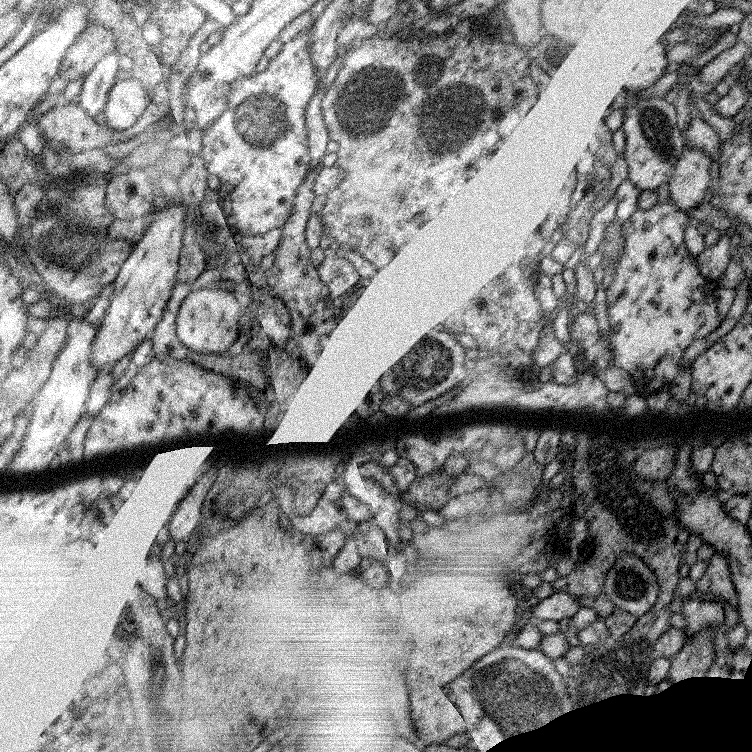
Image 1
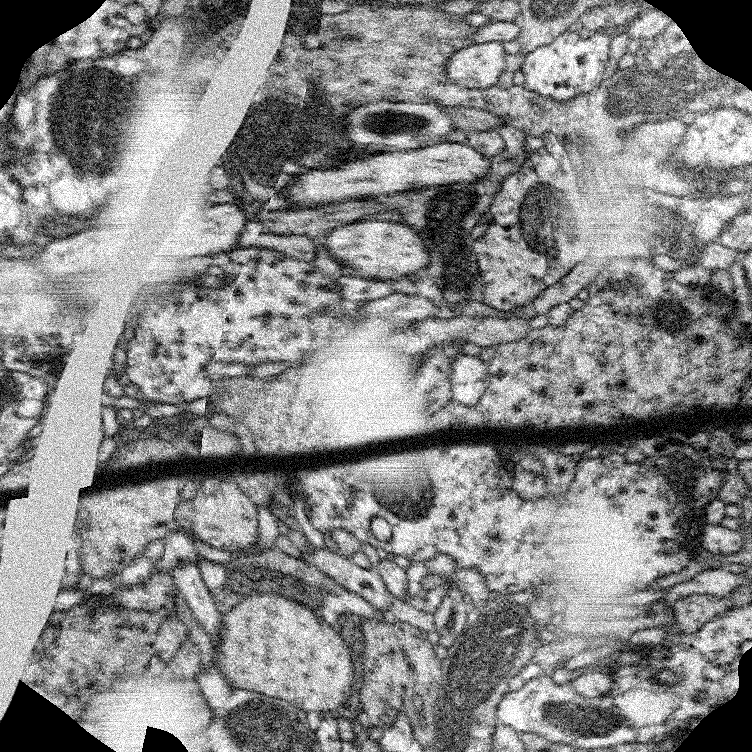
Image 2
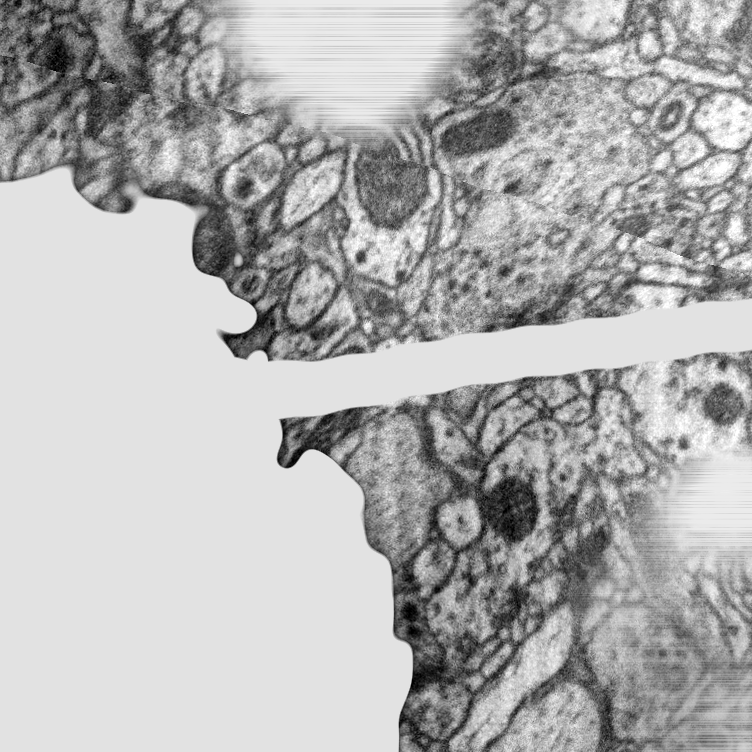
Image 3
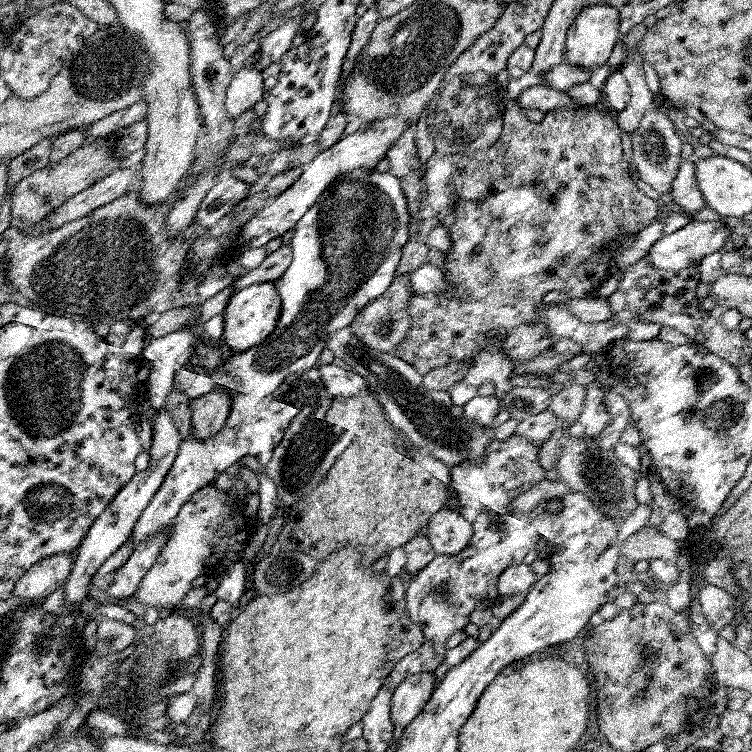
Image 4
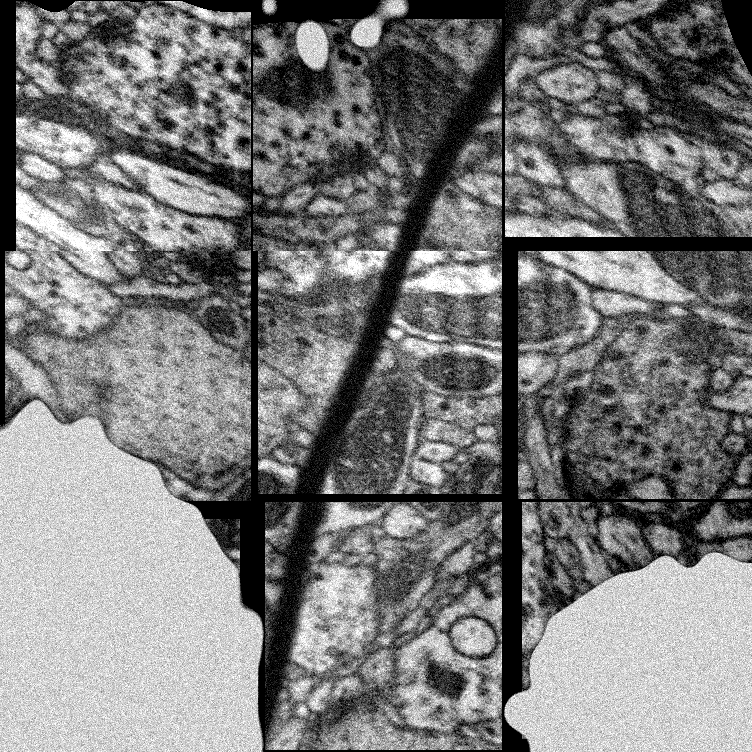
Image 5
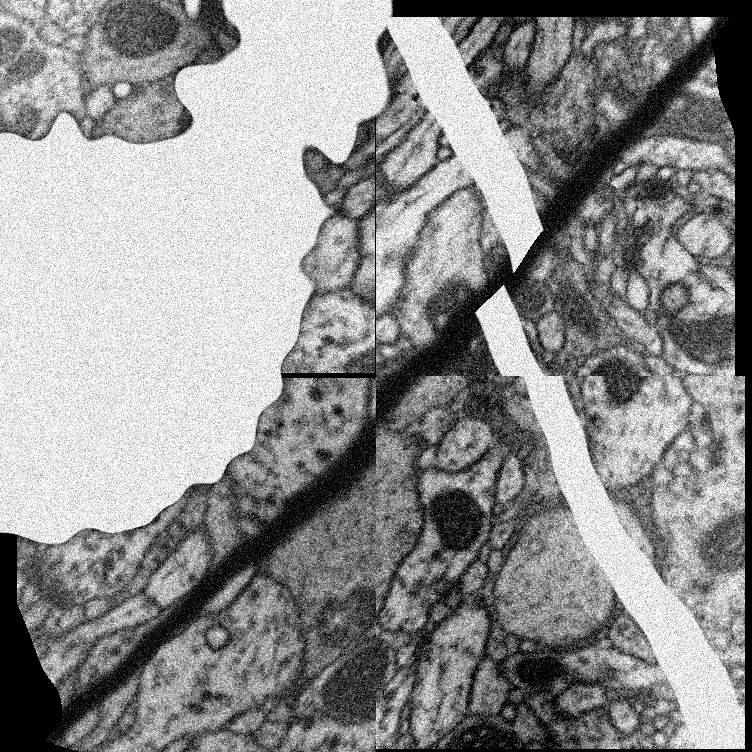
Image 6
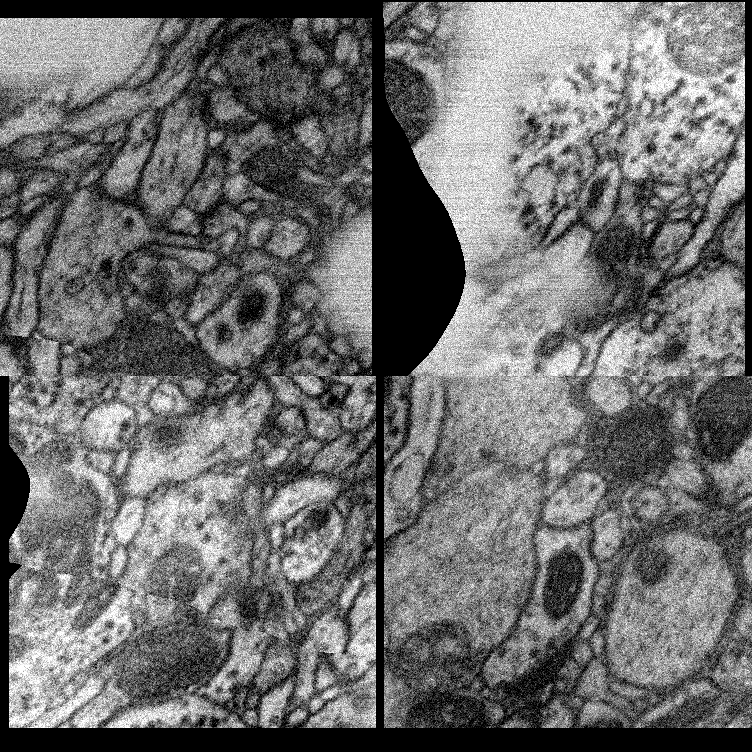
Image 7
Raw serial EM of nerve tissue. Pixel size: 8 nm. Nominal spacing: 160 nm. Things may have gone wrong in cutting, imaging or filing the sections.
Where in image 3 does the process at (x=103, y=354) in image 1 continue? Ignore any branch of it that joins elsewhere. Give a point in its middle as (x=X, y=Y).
(x=315, y=186)

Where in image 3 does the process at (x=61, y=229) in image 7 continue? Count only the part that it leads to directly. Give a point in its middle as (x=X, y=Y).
(x=411, y=296)

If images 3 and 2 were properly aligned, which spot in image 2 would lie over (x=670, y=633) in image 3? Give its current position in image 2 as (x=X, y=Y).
(x=450, y=705)

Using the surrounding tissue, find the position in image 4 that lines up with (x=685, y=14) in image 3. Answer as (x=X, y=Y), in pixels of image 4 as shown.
(x=650, y=68)

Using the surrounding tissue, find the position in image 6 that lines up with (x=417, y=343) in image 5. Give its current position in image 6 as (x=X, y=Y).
(x=406, y=321)

